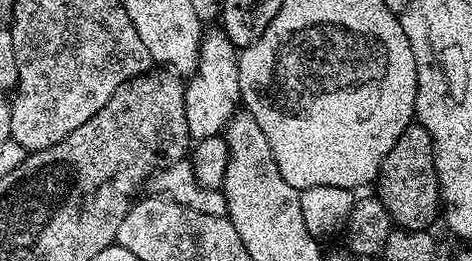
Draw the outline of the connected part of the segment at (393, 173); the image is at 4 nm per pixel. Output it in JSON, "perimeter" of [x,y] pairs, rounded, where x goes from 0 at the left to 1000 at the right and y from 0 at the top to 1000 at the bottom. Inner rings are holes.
{"perimeter":[[[875,467],[860,483],[860,498],[852,498],[852,513],[843,513],[835,575],[818,590],[805,663],[794,682],[792,736],[805,755],[809,789],[818,789],[841,874],[905,889],[924,839],[934,839],[936,770],[924,663],[924,594],[903,483]]]}

